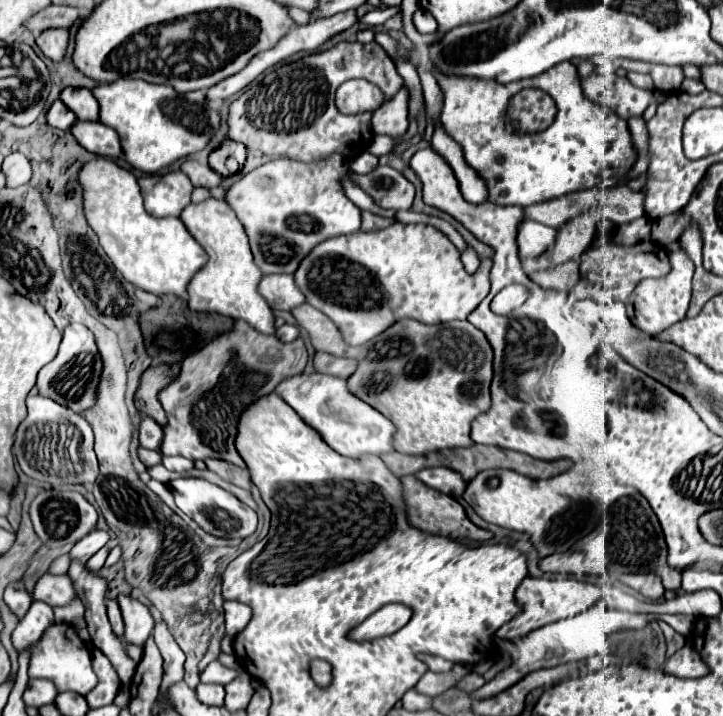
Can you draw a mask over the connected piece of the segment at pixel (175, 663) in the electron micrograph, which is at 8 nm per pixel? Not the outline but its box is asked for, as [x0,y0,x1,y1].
[152,621,184,687]

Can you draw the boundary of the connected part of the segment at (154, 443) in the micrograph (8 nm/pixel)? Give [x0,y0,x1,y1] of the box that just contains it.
[138,415,162,449]

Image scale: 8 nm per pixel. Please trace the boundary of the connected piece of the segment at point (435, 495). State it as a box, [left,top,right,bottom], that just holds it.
[402,475,492,541]

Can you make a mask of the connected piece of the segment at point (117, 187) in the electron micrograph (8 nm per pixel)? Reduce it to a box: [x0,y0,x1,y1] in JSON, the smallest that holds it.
[78,157,206,297]

